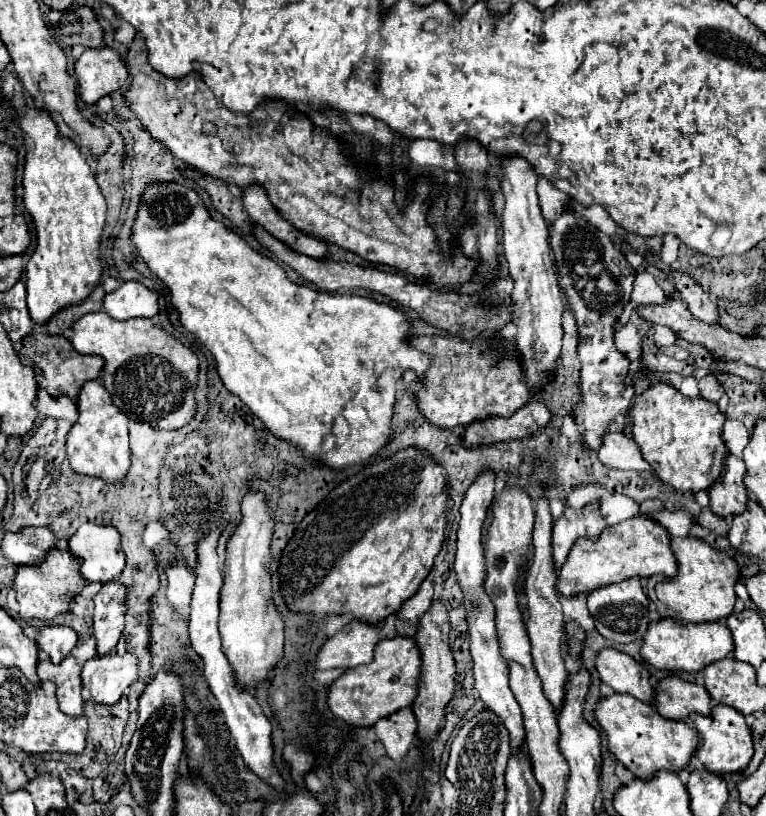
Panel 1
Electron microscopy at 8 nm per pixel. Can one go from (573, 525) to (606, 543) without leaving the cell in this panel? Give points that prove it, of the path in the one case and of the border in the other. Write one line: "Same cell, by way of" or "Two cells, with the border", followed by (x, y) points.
Two cells, with the border (558, 571), (566, 563), (570, 549), (572, 549), (578, 539), (588, 538), (596, 540), (607, 526)

